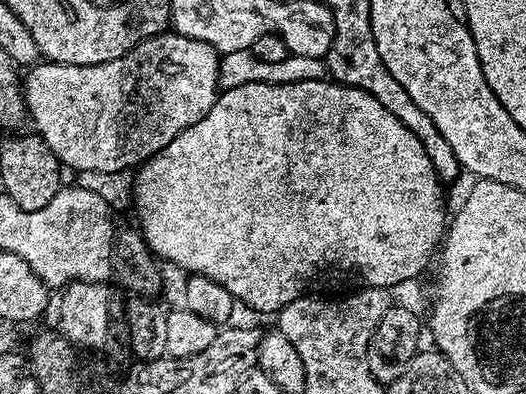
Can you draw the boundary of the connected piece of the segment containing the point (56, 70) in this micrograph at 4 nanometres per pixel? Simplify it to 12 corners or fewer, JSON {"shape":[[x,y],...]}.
{"shape":[[177,33],[39,61],[33,130],[74,173],[145,163],[205,117],[220,53]]}

